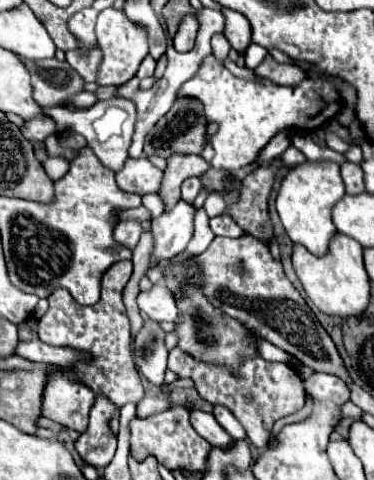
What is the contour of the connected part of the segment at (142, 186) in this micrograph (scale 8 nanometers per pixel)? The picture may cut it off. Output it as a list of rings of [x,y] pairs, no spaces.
[[[146,156],[142,158],[128,158],[126,166],[116,172],[116,182],[126,192],[148,194],[158,192],[162,180],[162,170],[156,168]]]

